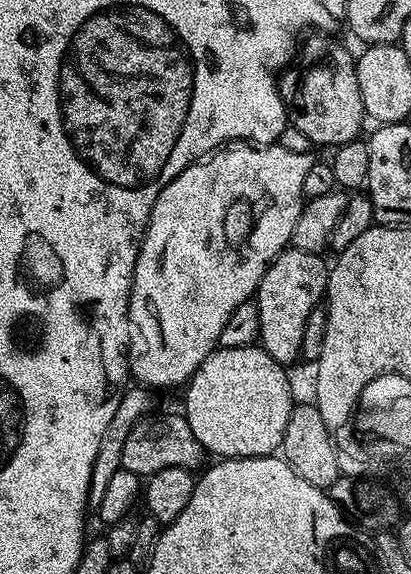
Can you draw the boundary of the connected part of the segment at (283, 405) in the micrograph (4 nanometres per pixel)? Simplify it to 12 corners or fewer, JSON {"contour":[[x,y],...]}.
{"contour":[[217,347],[184,392],[205,453],[270,456],[294,407],[285,365]]}

